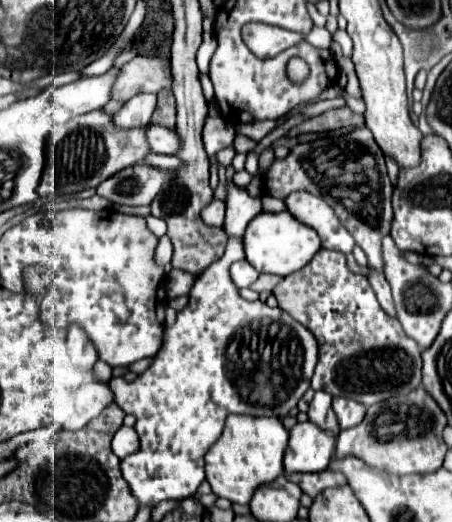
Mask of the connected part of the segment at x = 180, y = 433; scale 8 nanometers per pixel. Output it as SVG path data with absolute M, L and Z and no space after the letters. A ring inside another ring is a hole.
M229 236L223 258L197 276L189 294L189 304L177 314L177 322L165 328L165 344L153 364L133 382L127 382L125 378L111 378L107 382L115 404L119 404L125 414L133 414L137 418L135 432L139 434L141 448L137 454L121 460L121 472L141 506L157 506L171 498L185 500L197 492L199 484L205 480L203 456L221 436L229 414L283 418L297 406L311 386L309 380L317 364L317 340L313 340L313 334L287 312L283 314L281 308L241 298L229 276L229 266L241 258L245 258L243 238Z

